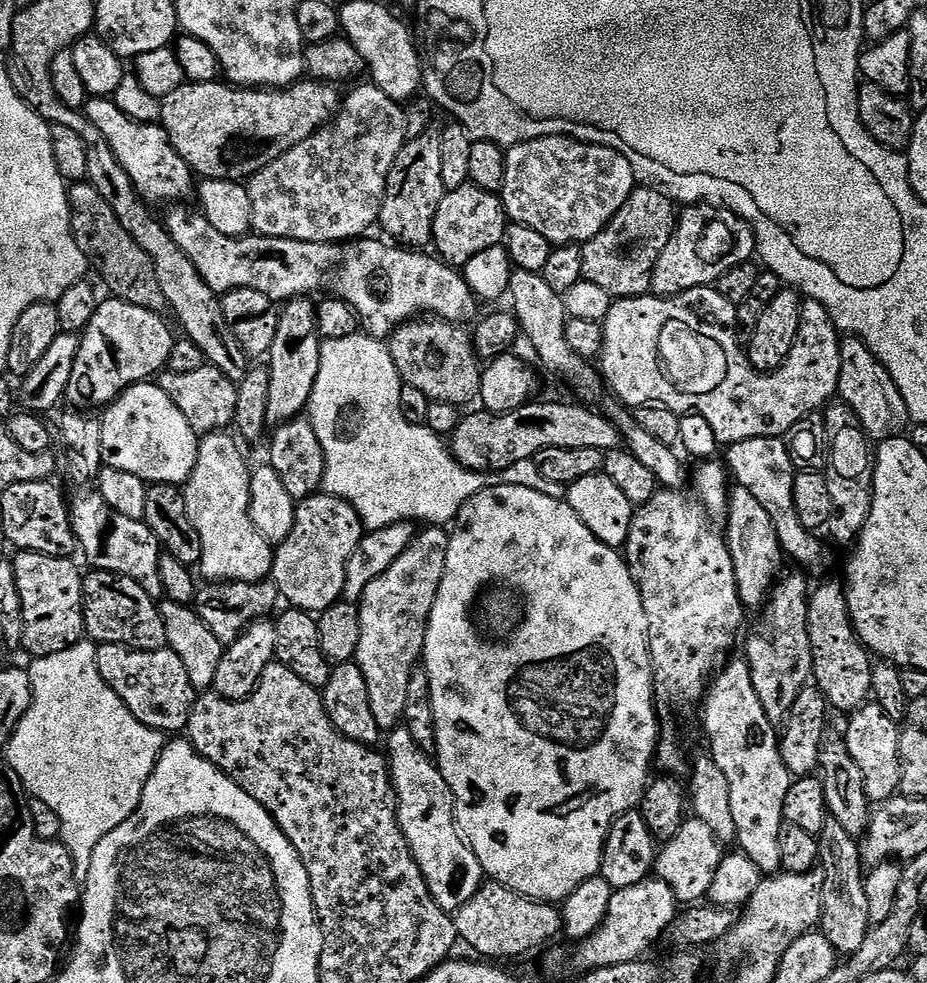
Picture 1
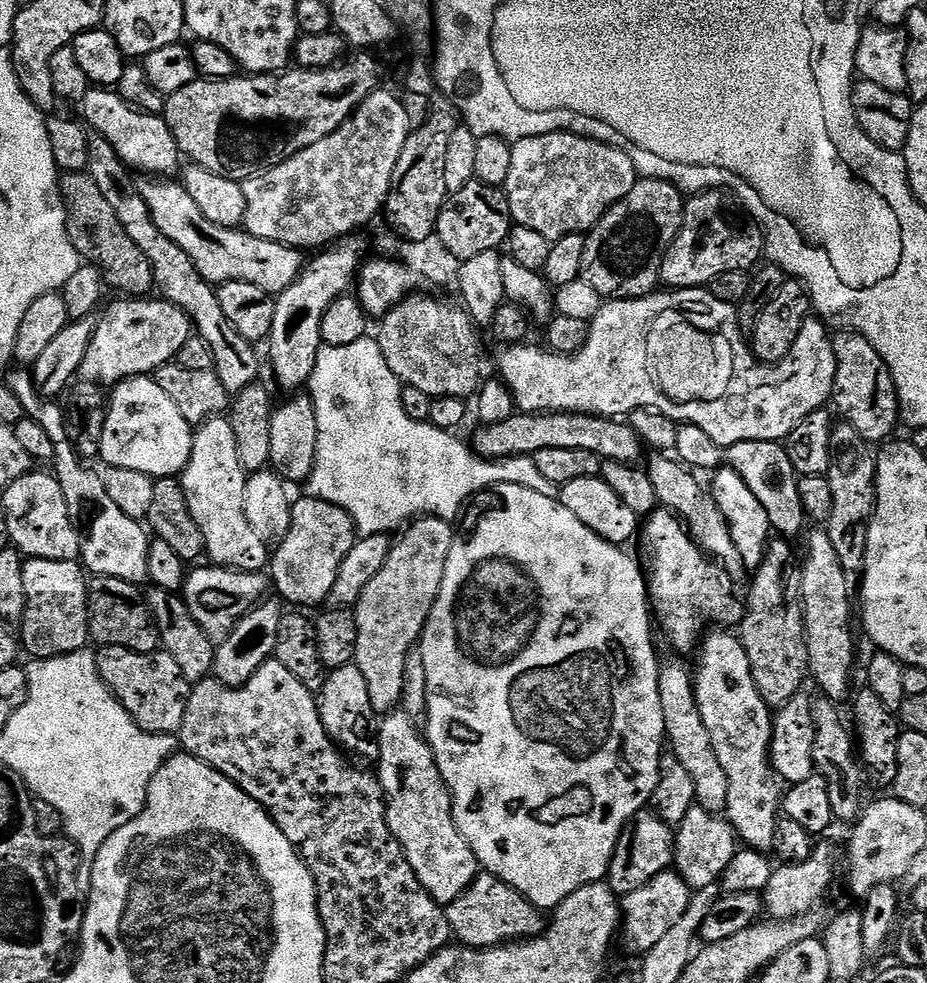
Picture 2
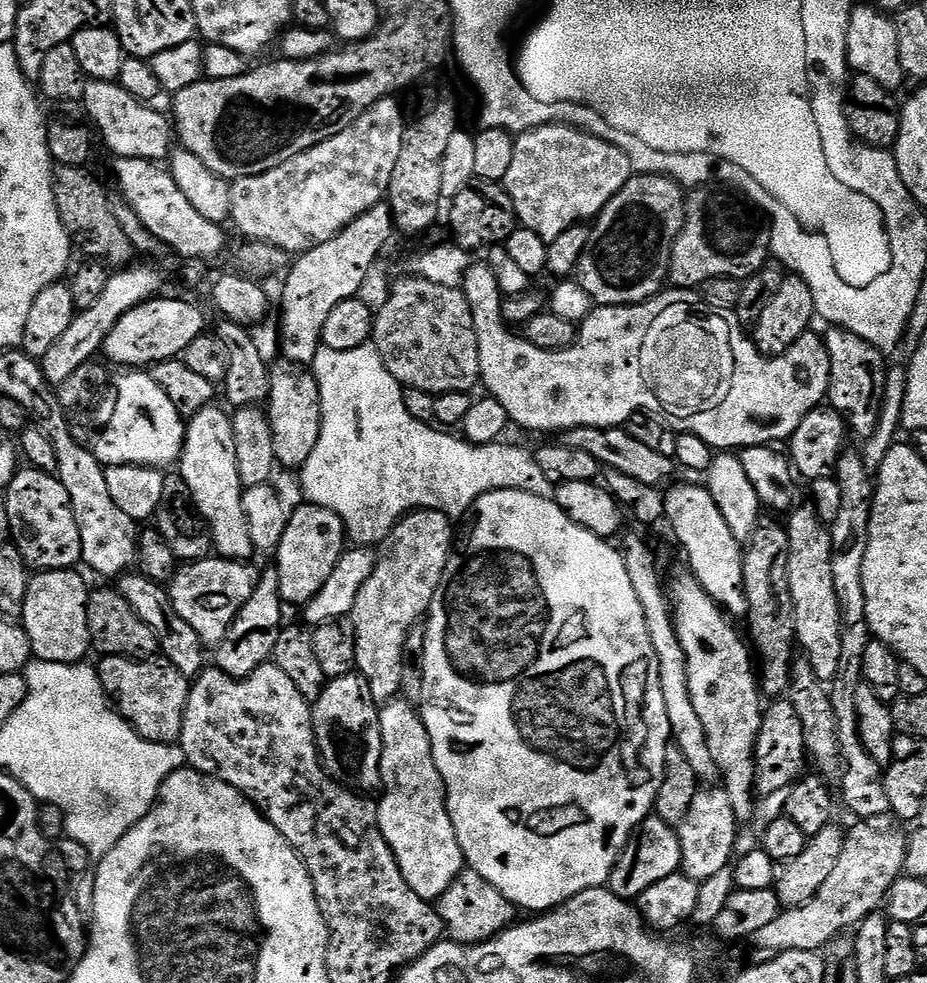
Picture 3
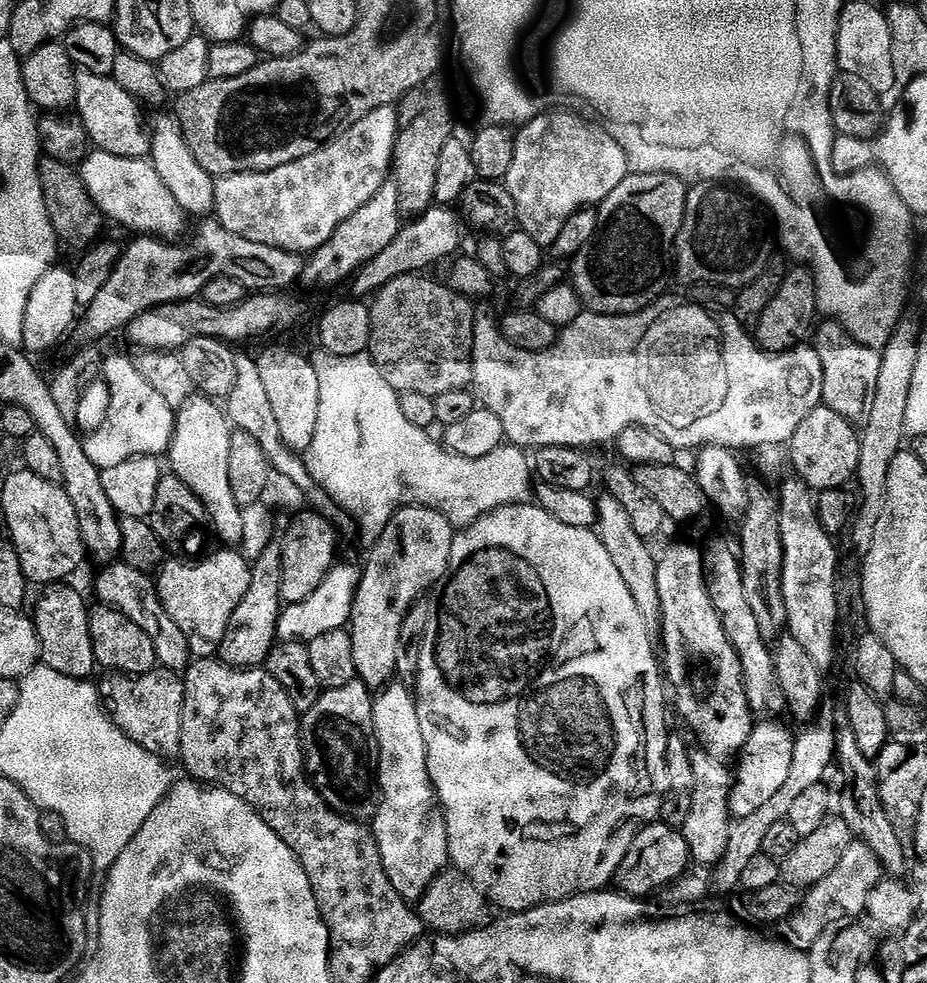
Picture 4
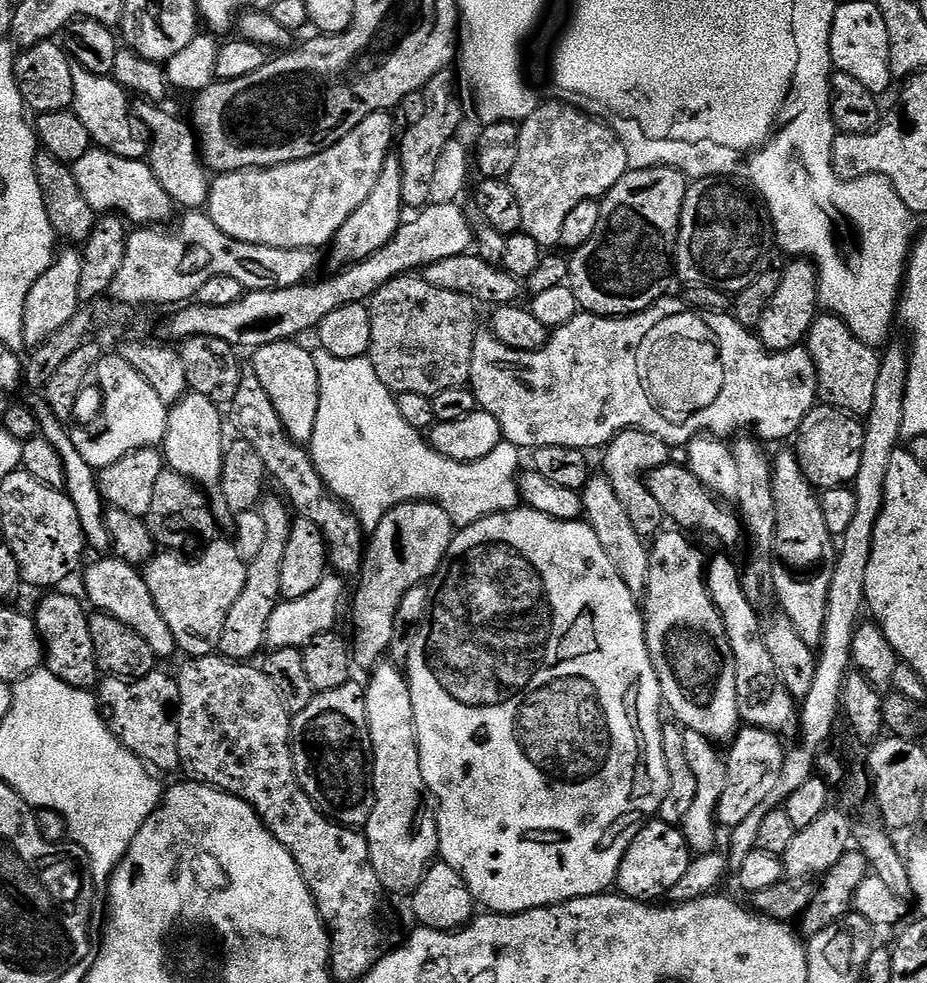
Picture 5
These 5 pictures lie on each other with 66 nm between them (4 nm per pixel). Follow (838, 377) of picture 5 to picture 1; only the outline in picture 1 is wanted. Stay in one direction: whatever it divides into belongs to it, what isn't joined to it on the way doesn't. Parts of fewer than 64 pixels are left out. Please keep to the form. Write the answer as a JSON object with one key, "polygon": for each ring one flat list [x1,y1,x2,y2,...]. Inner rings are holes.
{"polygon":[[844,338,840,341,840,386,838,396,852,407,852,413,860,419,865,436,873,441,890,440,909,427,908,407,888,373,887,367,859,338]]}

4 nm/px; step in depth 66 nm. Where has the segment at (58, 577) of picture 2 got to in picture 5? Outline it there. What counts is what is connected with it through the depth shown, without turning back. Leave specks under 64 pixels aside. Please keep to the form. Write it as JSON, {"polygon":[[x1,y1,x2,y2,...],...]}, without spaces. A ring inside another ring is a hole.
{"polygon":[[56,590,45,596,48,597,41,602,40,609,34,612,34,619,40,638,44,641,47,671,75,688,95,689,102,673,94,654,94,642,90,638,88,625,89,613,84,612,85,605,67,596,64,590]]}

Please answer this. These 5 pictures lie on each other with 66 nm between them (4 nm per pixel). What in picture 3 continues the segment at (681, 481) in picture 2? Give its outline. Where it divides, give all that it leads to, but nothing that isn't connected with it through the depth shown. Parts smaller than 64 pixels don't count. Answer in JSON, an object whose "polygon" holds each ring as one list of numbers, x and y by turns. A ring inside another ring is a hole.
{"polygon":[[675,484,664,492,664,520,672,527,677,542,688,555,691,575,729,617,747,617,748,595,744,589,744,548,741,541,730,534,730,526,726,526,726,518,722,518,722,510,718,510,718,502,714,502,707,487]]}

